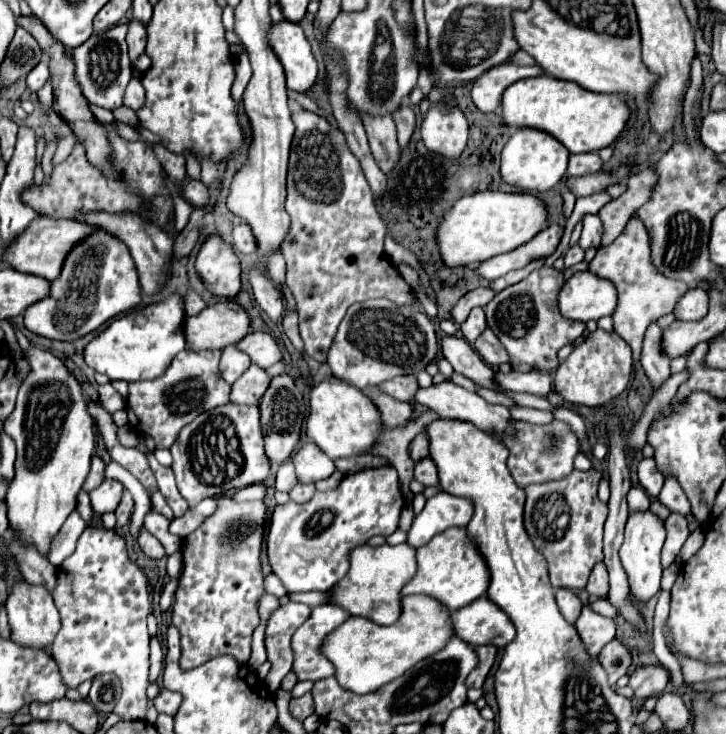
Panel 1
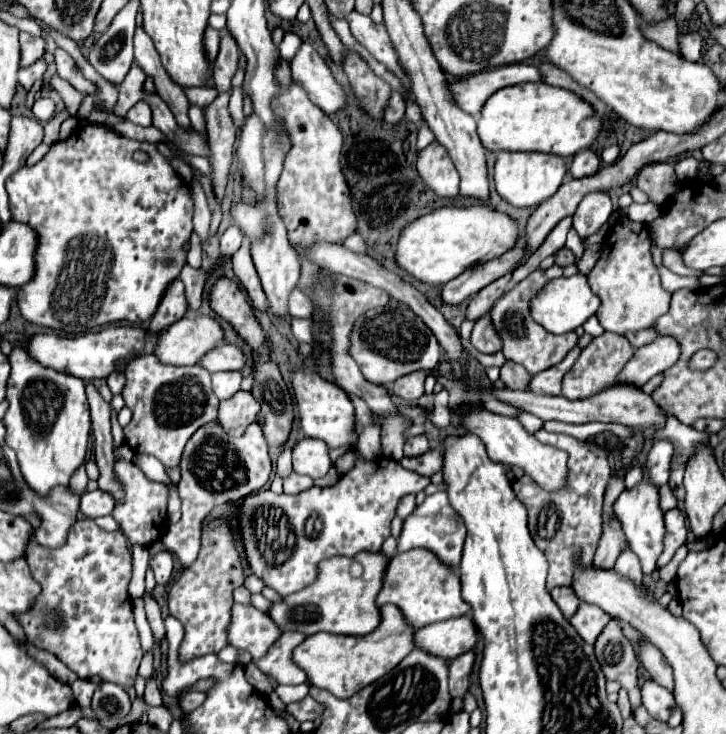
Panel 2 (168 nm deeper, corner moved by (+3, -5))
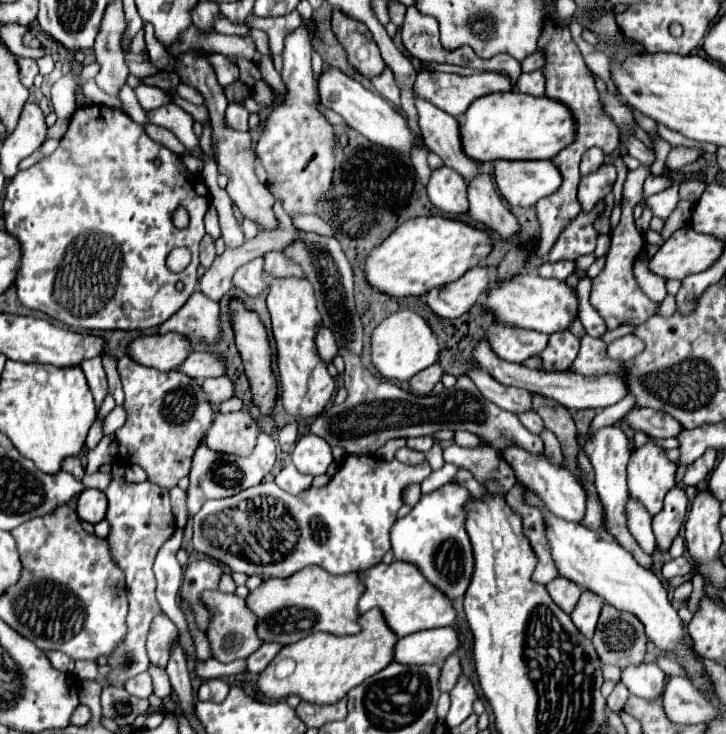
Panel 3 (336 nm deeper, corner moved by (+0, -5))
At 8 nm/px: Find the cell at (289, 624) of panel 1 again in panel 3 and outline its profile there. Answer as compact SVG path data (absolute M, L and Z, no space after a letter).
M216 590L216 592L204 592L202 600L212 616L206 636L210 640L210 646L212 646L216 660L232 662L236 658L248 658L252 652L256 652L262 646L262 640L256 634L256 616L248 610L244 598Z

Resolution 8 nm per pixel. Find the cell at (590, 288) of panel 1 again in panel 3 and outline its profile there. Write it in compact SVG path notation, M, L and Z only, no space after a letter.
M518 274L512 278L512 282L492 282L490 290L486 294L484 306L498 316L500 322L538 330L544 334L564 332L570 328L570 324L578 318L578 298L576 288L570 288L566 282L560 280L544 280L536 274Z

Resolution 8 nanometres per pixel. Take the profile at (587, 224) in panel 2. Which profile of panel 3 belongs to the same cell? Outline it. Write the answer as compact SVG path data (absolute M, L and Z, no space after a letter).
M604 164L594 174L582 176L578 184L578 198L584 212L592 212L606 194L612 192L612 186L616 182L616 168L614 164Z

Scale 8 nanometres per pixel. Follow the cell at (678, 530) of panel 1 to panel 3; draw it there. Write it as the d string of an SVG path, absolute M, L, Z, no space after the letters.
M674 486L664 498L662 512L658 512L652 518L652 530L654 530L660 552L670 550L674 538L680 534L680 528L684 526L686 512L688 512L686 492L680 486Z

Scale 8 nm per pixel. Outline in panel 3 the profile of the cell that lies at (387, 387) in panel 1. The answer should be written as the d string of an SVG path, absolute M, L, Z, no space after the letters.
M432 364L428 370L422 370L420 374L412 376L412 378L408 380L410 392L412 392L412 394L418 394L418 396L426 396L426 394L432 392L434 384L440 382L440 378L442 378L442 368L440 368L440 364Z

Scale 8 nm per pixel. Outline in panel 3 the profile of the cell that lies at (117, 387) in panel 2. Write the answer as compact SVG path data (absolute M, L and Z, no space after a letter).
M194 290L192 298L164 322L158 332L178 332L192 342L214 342L218 338L218 302Z

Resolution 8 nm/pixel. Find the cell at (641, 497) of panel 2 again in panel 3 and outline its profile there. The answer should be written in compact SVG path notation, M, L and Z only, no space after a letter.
M648 440L646 446L632 452L628 464L628 492L654 516L662 510L666 492L674 488L674 474L676 464L664 456L662 448Z

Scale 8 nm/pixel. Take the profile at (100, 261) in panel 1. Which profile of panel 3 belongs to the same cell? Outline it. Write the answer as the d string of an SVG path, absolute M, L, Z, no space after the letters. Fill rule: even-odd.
M94 104L94 106L80 106L68 124L66 134L60 140L60 146L56 148L54 154L46 156L44 160L40 160L38 164L30 166L28 170L20 170L6 188L6 196L2 202L2 210L4 210L4 222L6 222L6 230L16 236L22 244L22 264L18 270L18 278L16 278L16 288L18 288L18 298L20 302L30 308L30 310L38 310L48 314L50 318L64 322L70 328L76 330L148 330L148 328L156 328L162 322L166 322L176 310L180 310L180 306L190 298L190 294L196 288L196 268L198 268L198 244L204 236L204 214L208 210L210 204L210 194L208 188L204 184L204 180L198 174L192 174L184 168L184 164L180 162L180 158L170 152L166 146L150 140L146 136L146 132L142 130L140 124L136 124L128 114L116 110L116 108L108 108L104 104ZM154 158L160 158L160 166L154 164ZM176 208L186 208L188 216L190 216L190 224L186 228L176 228L172 222L172 214ZM176 246L186 246L192 252L192 262L188 264L188 268L180 274L174 274L166 268L166 256L170 250L174 250ZM178 282L182 282L182 290L178 290Z

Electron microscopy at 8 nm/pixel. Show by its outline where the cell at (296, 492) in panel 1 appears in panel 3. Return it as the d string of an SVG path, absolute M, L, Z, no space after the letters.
M286 462L286 466L280 470L280 474L274 480L282 490L290 492L290 494L300 494L302 490L310 488L312 484L312 476L310 474L300 474L296 470L296 466L292 466L292 462Z

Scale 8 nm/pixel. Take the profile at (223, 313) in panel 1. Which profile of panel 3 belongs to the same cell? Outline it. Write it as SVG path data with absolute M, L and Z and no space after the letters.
M150 334L140 336L128 346L128 354L150 368L156 370L174 370L188 358L192 344L188 338L180 338L180 334Z

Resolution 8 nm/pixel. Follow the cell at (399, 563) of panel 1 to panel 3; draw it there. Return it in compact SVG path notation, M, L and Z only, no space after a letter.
M306 566L290 578L272 578L262 582L260 588L252 590L246 598L248 608L258 616L258 636L264 642L294 644L314 632L330 632L336 636L360 632L360 612L356 604L364 584L358 574L328 574L320 566Z

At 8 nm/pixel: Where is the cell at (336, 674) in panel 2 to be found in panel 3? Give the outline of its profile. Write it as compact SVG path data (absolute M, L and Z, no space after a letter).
M372 608L360 618L362 632L354 636L334 636L326 632L316 632L298 640L296 644L284 646L270 666L262 672L258 680L258 690L268 698L286 698L298 694L306 702L330 704L342 700L348 690L360 686L372 674L378 674L394 660L394 648L398 636L388 630L384 614Z

